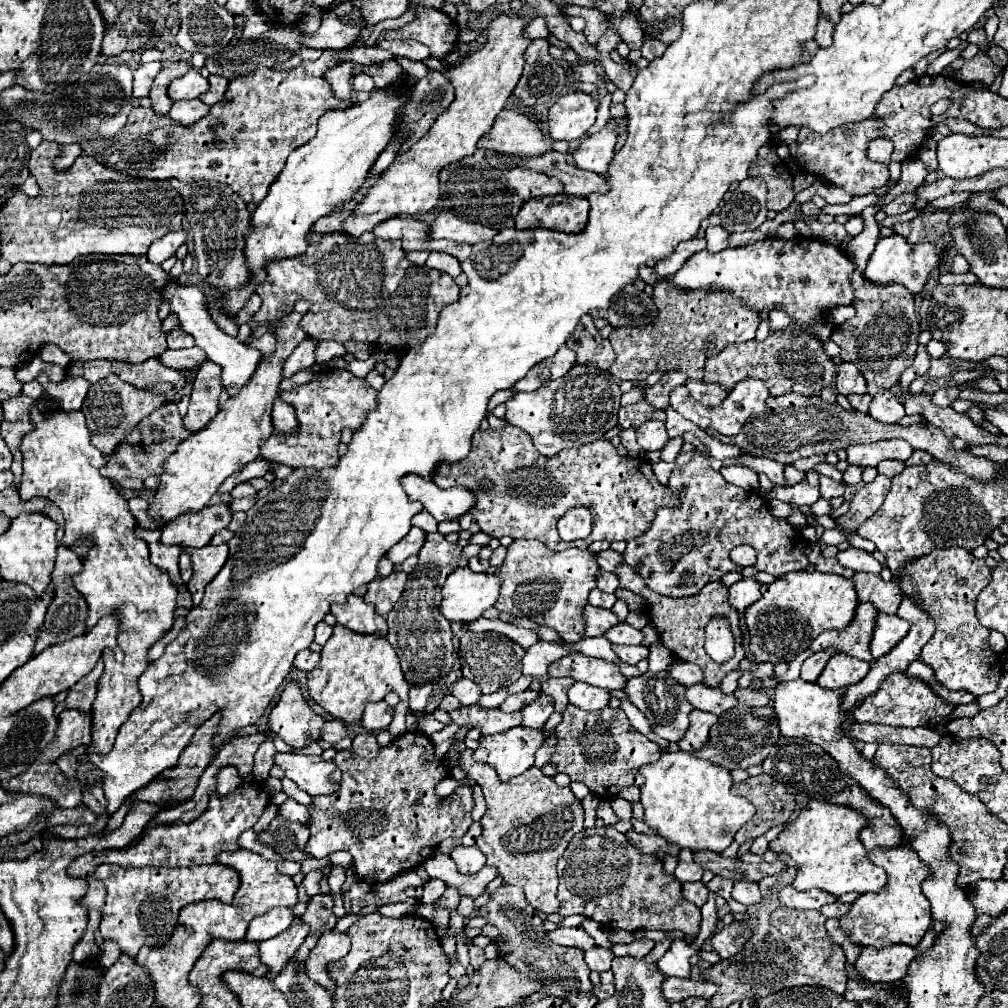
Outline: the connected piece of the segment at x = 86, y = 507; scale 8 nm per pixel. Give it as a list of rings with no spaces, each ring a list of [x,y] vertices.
[[[34,406],[30,418],[36,430],[28,432],[20,444],[24,456],[20,498],[32,500],[42,496],[62,510],[66,520],[64,546],[74,546],[80,540],[92,542],[84,556],[82,572],[72,576],[74,588],[88,604],[86,628],[94,626],[104,614],[116,612],[120,616],[116,642],[124,656],[122,660],[112,658],[114,654],[102,656],[104,672],[98,680],[98,694],[92,704],[92,744],[88,746],[90,752],[108,752],[118,728],[140,704],[138,678],[148,666],[148,648],[172,628],[178,590],[170,578],[148,560],[148,544],[134,534],[136,522],[128,510],[128,502],[118,494],[112,482],[100,474],[106,460],[102,452],[90,444],[90,430],[86,428],[82,412],[56,410],[40,414]]]

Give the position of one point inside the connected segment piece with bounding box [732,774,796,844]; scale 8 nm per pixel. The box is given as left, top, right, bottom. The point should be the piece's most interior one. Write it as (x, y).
(774, 805)

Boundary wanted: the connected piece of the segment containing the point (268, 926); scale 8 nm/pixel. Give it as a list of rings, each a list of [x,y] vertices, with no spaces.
[[[270,908],[266,914],[256,916],[250,922],[246,938],[256,940],[256,942],[274,938],[274,936],[278,936],[280,932],[284,932],[292,924],[292,920],[294,920],[292,916],[294,916],[292,908]]]

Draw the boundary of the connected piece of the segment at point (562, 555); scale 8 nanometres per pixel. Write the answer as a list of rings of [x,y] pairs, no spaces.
[[[514,540],[506,548],[506,560],[496,570],[500,578],[496,608],[516,618],[526,616],[536,624],[550,626],[566,642],[578,642],[586,632],[582,610],[588,604],[588,592],[596,588],[598,570],[596,554],[590,552],[588,546],[556,552],[538,540]]]

